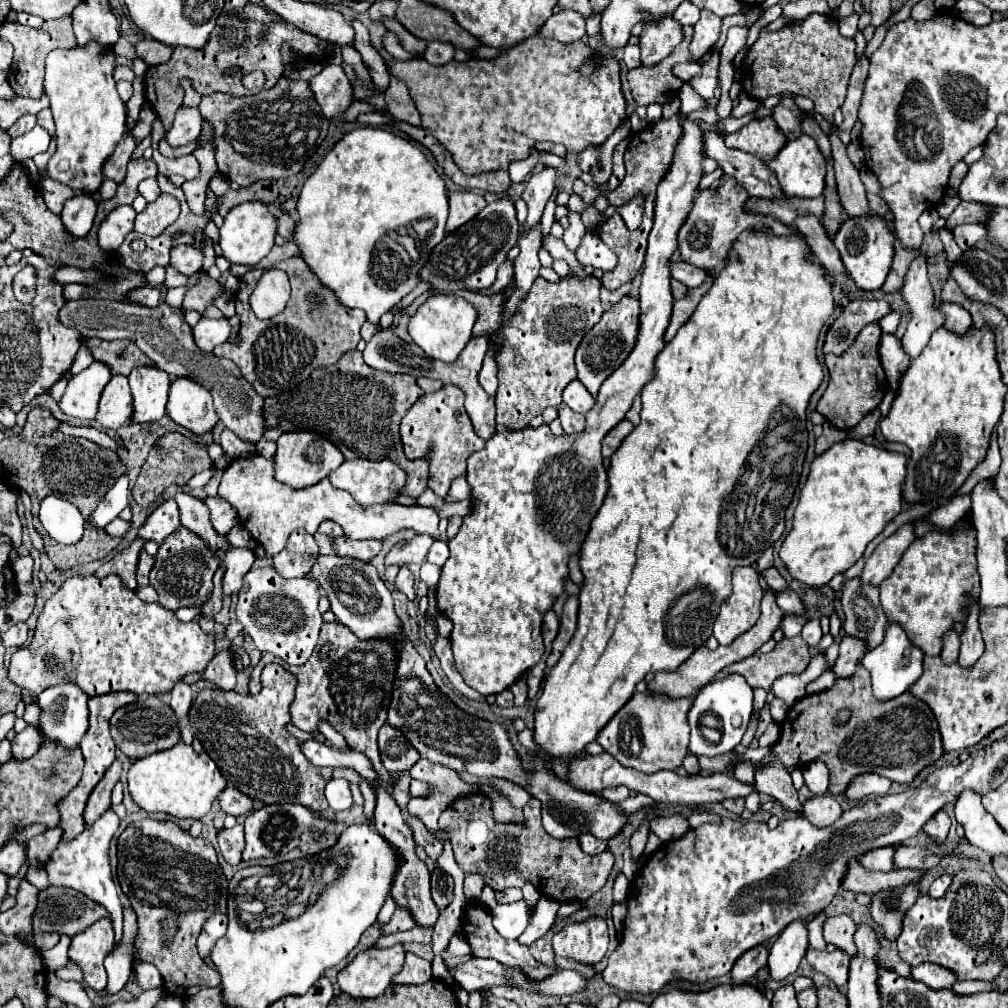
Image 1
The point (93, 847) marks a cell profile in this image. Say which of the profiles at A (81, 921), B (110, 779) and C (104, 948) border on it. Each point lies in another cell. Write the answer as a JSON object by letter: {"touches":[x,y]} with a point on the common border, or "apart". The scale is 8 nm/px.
{"A":{"touches":[84,895]},"B":{"touches":[97,819]},"C":{"touches":[113,928]}}

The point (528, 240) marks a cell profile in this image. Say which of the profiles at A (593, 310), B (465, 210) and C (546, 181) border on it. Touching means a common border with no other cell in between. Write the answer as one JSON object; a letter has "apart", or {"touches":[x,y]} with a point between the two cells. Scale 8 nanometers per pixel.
{"A":{"touches":[518,302]},"B":"apart","C":{"touches":[530,230]}}

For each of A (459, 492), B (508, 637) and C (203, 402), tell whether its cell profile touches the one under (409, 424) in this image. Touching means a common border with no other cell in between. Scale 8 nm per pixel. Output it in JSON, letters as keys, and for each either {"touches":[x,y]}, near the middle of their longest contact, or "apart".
{"A":{"touches":[450,484]},"B":{"touches":[469,457]},"C":"apart"}

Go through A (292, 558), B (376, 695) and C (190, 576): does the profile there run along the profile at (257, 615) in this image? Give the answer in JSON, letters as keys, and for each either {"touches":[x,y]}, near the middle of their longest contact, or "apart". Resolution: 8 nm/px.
{"A":{"touches":[288,578]},"B":{"touches":[285,661]},"C":"apart"}

